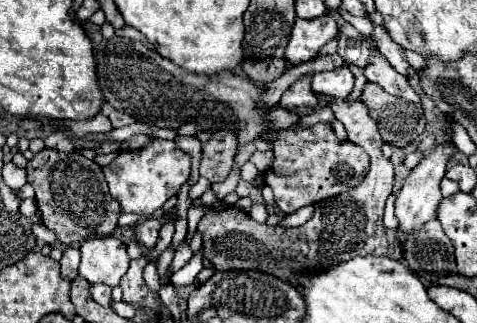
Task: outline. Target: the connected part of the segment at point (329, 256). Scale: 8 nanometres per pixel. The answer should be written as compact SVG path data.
M317 95L319 101L329 101L331 111L335 113L337 121L341 121L347 129L347 137L349 141L361 145L365 149L365 153L371 157L371 167L363 179L361 185L357 185L353 191L345 191L337 197L325 199L315 203L315 213L313 217L299 229L299 227L287 227L283 229L281 225L267 225L267 223L257 223L255 219L249 217L247 211L239 209L239 207L229 207L223 211L215 211L215 209L207 209L207 213L201 217L197 231L203 237L203 257L209 259L213 263L213 267L217 271L227 271L227 269L255 269L255 271L265 271L269 275L275 275L281 281L291 283L293 287L297 287L301 291L299 285L299 277L301 275L317 275L321 271L327 271L329 267L341 265L357 255L387 255L387 233L385 233L385 225L383 225L383 209L385 209L385 201L393 191L393 181L395 181L395 173L393 173L393 163L389 159L385 159L381 155L381 145L383 139L379 135L377 123L373 123L369 109L361 103L361 101L345 101L345 99L329 99L327 95Z

